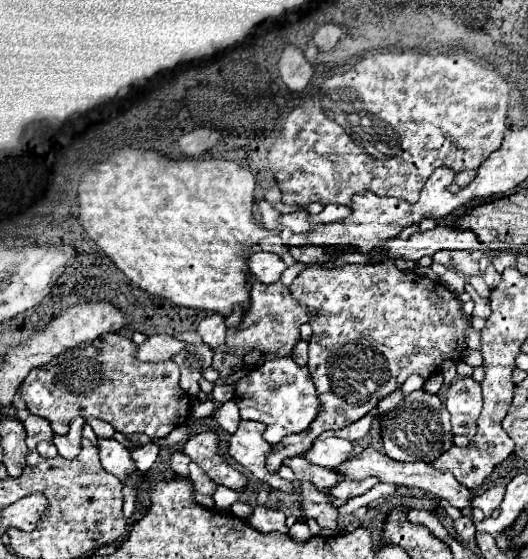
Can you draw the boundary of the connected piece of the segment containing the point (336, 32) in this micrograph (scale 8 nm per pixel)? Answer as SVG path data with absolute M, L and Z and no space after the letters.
M326 23L314 33L314 43L320 51L330 51L340 37L342 37L342 29L334 23Z

